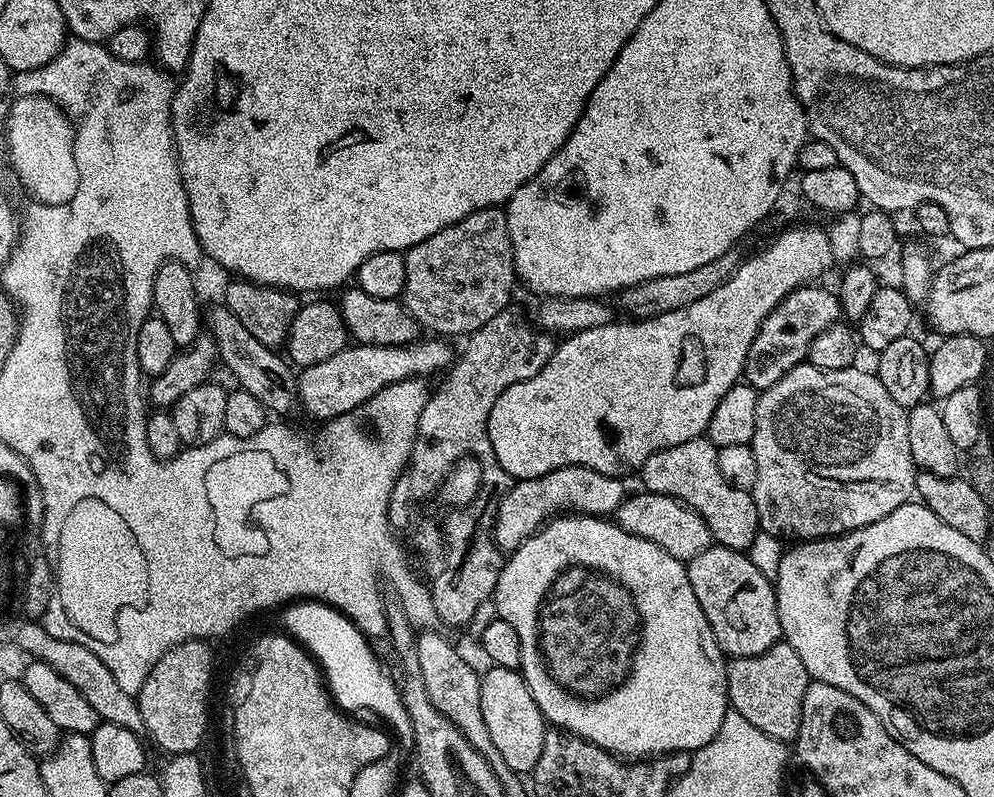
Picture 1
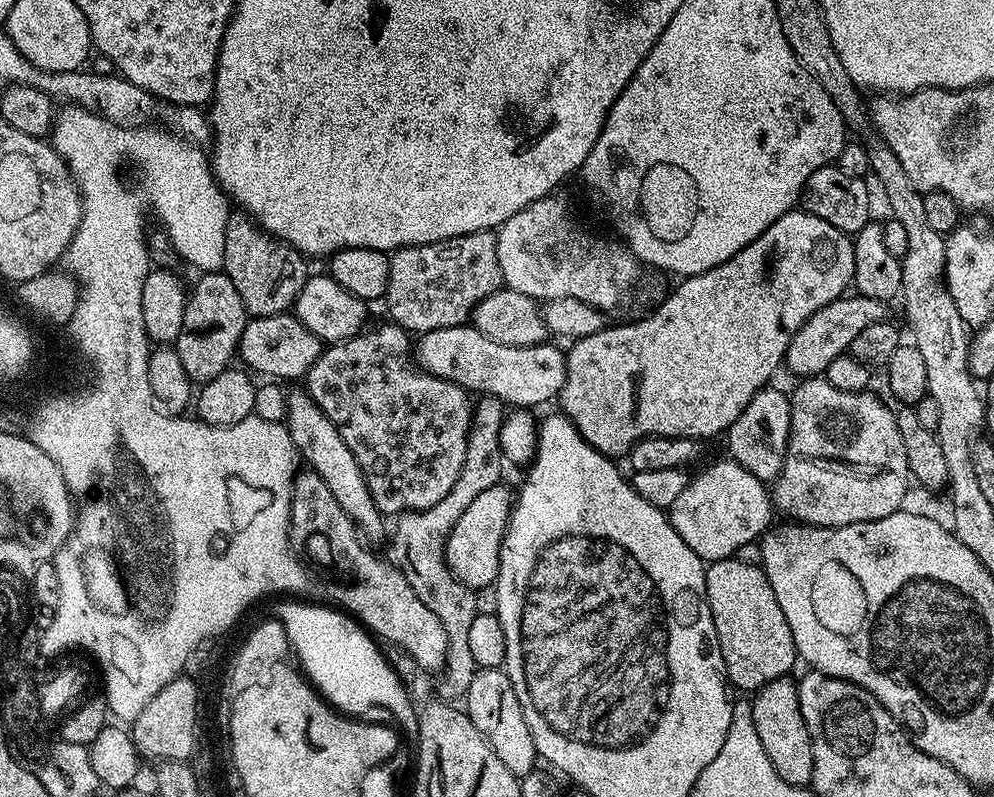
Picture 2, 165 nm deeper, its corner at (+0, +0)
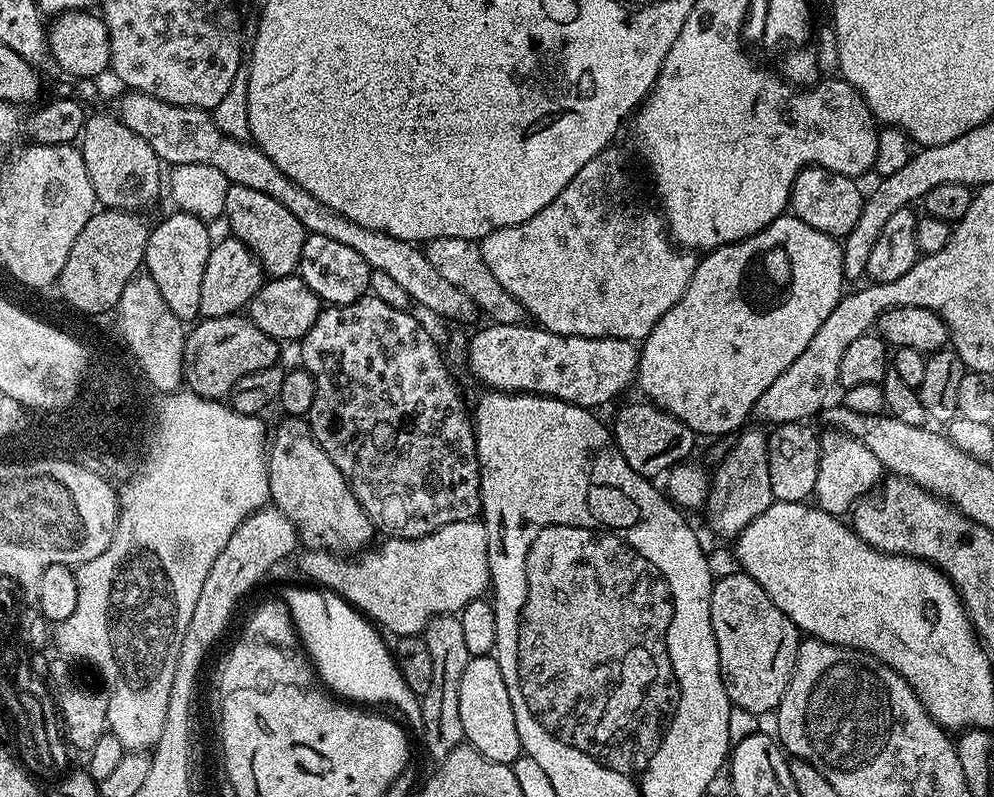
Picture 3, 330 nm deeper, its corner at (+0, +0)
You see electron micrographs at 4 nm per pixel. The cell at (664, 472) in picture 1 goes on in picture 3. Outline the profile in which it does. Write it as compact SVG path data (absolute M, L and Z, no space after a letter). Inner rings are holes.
M651 402L628 404L616 416L616 421L611 421L610 431L612 439L616 441L616 449L626 458L628 465L639 476L649 478L663 477L669 468L683 464L689 459L692 447L698 441L697 433L690 430L690 426L674 418L669 412L663 412L658 405Z

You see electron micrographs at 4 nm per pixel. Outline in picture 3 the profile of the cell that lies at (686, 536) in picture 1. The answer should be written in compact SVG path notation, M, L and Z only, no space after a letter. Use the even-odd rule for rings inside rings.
M759 427L751 428L741 431L731 441L728 453L715 465L716 473L713 471L710 476L706 513L709 526L720 536L739 536L746 526L750 526L750 522L754 522L754 518L774 503L770 490L768 437L763 431L759 432Z

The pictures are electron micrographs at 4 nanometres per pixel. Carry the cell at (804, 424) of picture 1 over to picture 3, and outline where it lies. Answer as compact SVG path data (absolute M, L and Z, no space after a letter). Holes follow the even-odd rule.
M828 430L825 433L825 436L819 437L820 469L814 500L824 512L844 514L857 500L863 500L881 483L882 467L878 458L874 458L874 454L870 454L870 450L866 450L866 446L862 446L862 442L852 436L837 430Z

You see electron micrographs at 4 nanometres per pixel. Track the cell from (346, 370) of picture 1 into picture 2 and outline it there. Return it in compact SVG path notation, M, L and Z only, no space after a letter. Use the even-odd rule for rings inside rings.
M468 324L423 333L415 341L414 360L419 367L432 376L454 382L469 394L494 396L516 410L536 410L539 404L548 404L551 400L553 403L559 397L566 374L566 352L563 347L555 348L552 342L534 346L502 346L498 342L490 342L486 334L482 334L477 328Z

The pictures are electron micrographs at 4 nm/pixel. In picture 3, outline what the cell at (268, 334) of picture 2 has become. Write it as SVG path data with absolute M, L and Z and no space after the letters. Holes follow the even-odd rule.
M245 315L205 317L185 335L183 364L187 387L205 399L223 399L248 372L271 368L277 363L281 345L262 334Z

